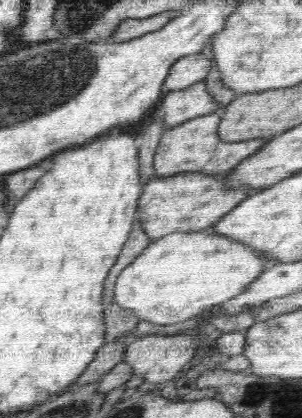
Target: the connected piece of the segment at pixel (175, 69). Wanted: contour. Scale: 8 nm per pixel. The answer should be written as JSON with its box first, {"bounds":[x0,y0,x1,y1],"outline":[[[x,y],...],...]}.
{"bounds":[163,53,213,93],"outline":[[[202,53],[181,57],[170,66],[163,90],[168,93],[184,90],[205,79],[213,67],[213,62]]]}

